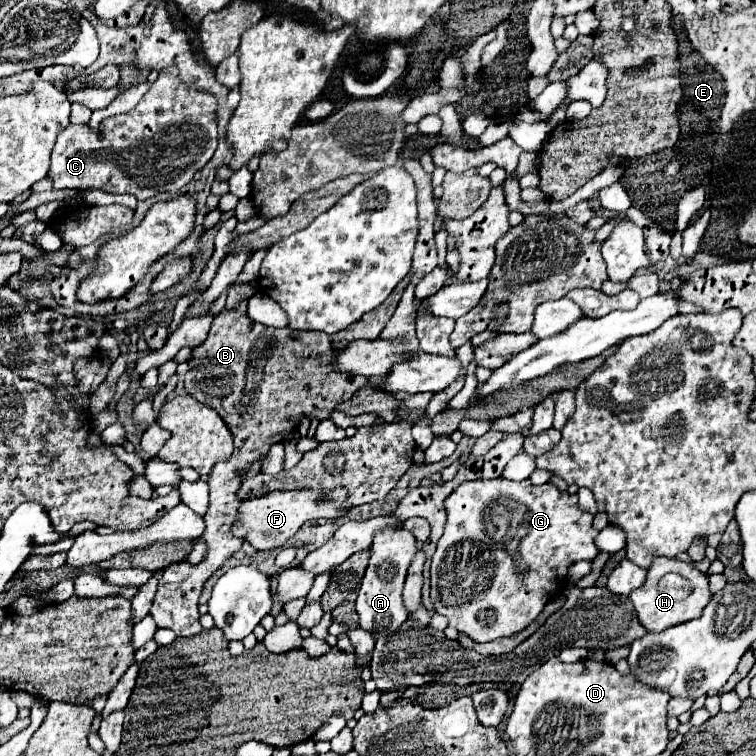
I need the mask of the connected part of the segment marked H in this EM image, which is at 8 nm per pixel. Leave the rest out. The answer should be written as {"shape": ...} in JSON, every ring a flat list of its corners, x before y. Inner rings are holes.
{"shape":[[653,558,651,566,647,568,647,580,641,588,629,594,629,600,635,606,635,614,645,626,647,632,661,632,669,626,693,620,701,614,705,604,711,600,711,592,707,586,707,576,695,570,693,566,679,562,677,558]]}

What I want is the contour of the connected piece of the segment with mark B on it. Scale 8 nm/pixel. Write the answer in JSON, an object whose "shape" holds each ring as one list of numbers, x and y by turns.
{"shape":[[409,278,397,284,393,294,389,294,381,306,365,314,361,320,357,320,357,324,333,334,331,338,321,332,299,332,257,324,247,316,247,300,239,302,233,310,221,310,213,320,209,340,205,340,201,346,195,346,193,356,187,360,189,372,185,374,185,390,197,402,217,410,217,414,233,430,235,450,227,462,219,462,209,474,209,512,203,516,207,530,201,536,201,540,207,544,205,558,199,564,175,562,159,574,159,588,151,606,151,616,159,628,169,628,177,636,195,636,203,630,199,624,197,604,203,584,243,544,243,538,235,538,231,534,231,522,235,520,241,502,235,496,241,486,237,474,267,454,271,444,283,442,289,434,293,434,303,418,329,418,341,400,345,402,353,398,353,394,369,382,365,376,331,370,331,366,325,364,325,358,331,358,327,356,331,354,327,350,331,350,331,340,333,344,337,342,339,348,359,338,375,340,395,312,407,282]]}

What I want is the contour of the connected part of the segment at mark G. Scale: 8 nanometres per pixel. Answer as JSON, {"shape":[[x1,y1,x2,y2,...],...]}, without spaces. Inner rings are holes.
{"shape":[[505,478,469,480,469,482,463,482,457,490,453,490,449,494,449,498,445,498,445,510,447,510,447,526,445,526,443,536,439,538,439,544,437,544,437,550,433,556,433,564,431,564,431,602,439,614,449,618,449,626,457,628,461,634,467,634,475,642,491,642,491,640,511,636,511,634,527,628,539,616,539,612,551,598,551,594,557,592,565,584,567,568,577,560,593,560,599,554,599,548,595,546,595,536,599,532,591,526,593,516,585,514,577,508,577,494,561,492,551,482,533,486,529,480,521,480,521,482,513,482,513,480,505,480]]}

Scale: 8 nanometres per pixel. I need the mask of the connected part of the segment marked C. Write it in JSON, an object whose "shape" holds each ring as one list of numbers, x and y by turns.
{"shape":[[165,68,131,112,103,120,97,130,89,130,87,124,69,124,57,138,47,176,53,182,53,188,133,194,137,200,153,198,159,192,179,192,195,176,195,172,211,160,217,148,215,110,215,96,187,88,177,78,177,68]]}

